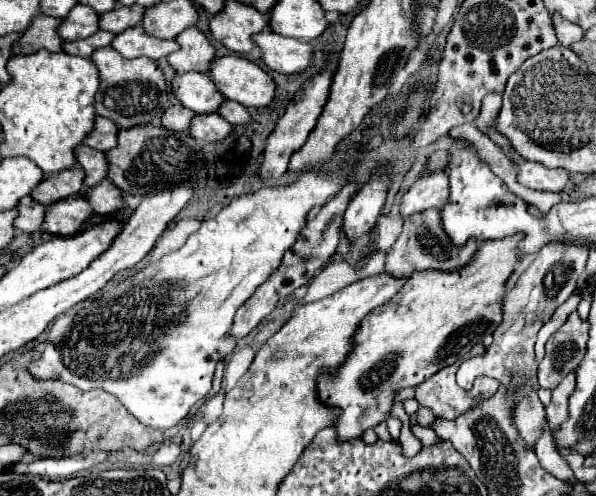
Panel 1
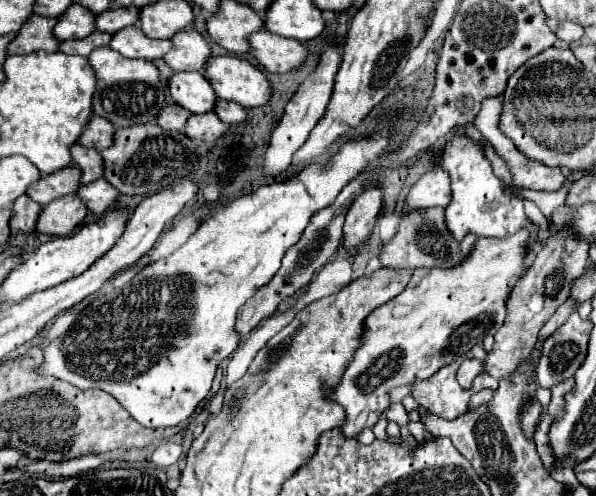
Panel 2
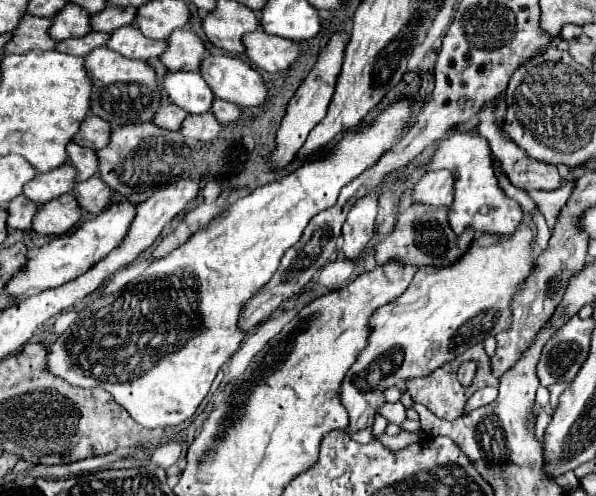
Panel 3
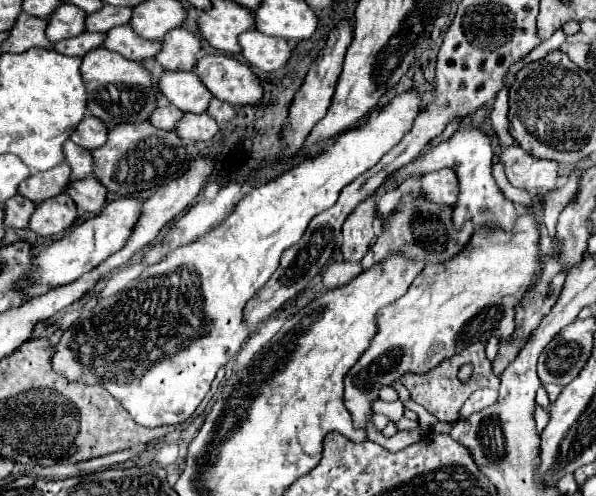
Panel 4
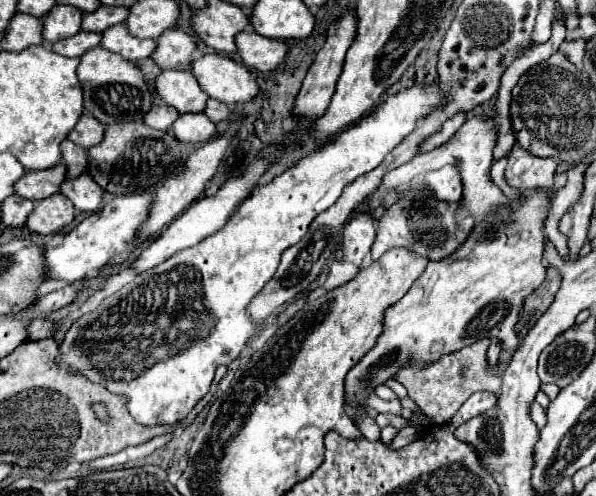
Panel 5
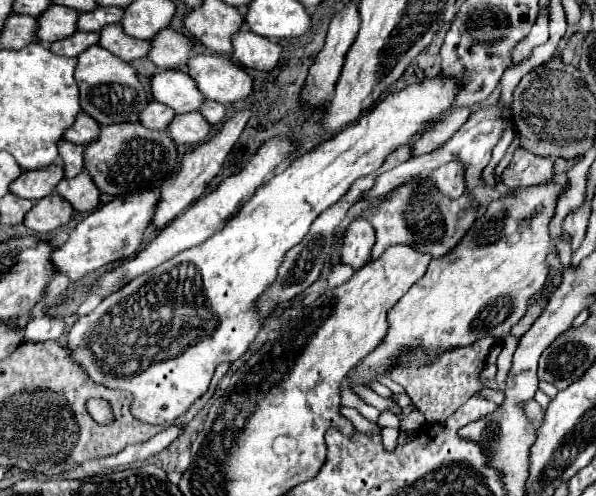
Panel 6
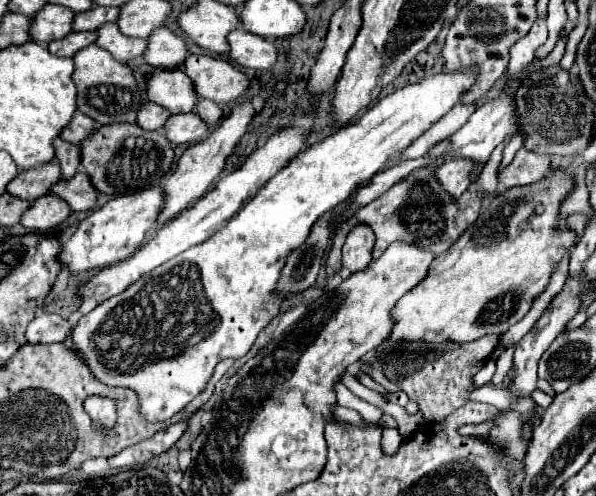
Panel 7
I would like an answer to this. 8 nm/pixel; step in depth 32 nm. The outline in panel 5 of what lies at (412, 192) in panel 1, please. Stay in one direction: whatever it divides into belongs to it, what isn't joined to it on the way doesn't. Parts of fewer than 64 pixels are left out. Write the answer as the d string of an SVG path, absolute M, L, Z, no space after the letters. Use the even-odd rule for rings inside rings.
M446 164L440 170L434 170L426 176L424 186L428 190L432 190L432 194L438 200L448 200L448 202L456 202L462 196L462 180L460 180L460 170L456 168L456 164Z

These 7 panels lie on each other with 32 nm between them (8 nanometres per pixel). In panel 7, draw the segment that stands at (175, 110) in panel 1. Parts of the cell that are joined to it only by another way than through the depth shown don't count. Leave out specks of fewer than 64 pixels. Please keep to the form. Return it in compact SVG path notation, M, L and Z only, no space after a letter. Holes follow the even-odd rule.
M146 102L146 104L142 104L142 108L136 114L136 124L144 130L158 130L158 128L162 128L164 120L168 120L168 114L170 112L166 108Z

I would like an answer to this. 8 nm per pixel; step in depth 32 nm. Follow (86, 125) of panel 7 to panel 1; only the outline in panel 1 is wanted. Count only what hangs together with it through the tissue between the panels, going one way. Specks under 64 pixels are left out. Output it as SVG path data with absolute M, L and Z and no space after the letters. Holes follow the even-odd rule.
M96 116L94 128L84 138L82 144L88 146L88 148L96 148L96 150L104 152L104 150L108 150L116 144L116 132L118 132L118 128L116 128L116 124L112 124L112 120Z

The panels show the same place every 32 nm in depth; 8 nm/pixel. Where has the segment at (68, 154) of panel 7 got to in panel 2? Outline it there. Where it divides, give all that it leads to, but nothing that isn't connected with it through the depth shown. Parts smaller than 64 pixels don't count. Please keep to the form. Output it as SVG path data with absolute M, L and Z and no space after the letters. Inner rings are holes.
M74 144L70 148L70 154L72 154L72 162L80 168L82 176L80 176L80 182L86 184L86 182L92 182L96 178L102 176L102 160L100 160L100 152L96 152L94 148L84 148L80 144Z

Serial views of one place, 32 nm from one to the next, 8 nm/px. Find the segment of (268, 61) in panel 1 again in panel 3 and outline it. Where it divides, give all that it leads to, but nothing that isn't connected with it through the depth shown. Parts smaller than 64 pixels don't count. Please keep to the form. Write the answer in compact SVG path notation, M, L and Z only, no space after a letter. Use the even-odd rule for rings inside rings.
M260 30L244 34L242 38L248 60L266 72L280 72L300 56L300 48L292 40L268 36Z

